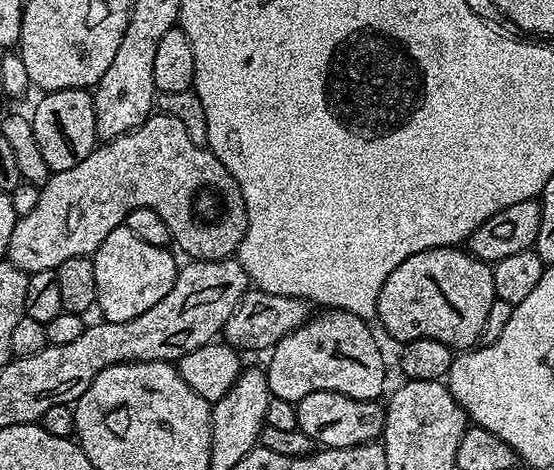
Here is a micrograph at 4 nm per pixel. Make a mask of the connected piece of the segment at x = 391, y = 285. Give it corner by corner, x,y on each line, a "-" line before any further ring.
460,247
432,248
411,254
379,290
376,323
381,323
400,342
435,338
454,350
469,350
480,341
483,322
491,311
495,294
493,269
486,261

